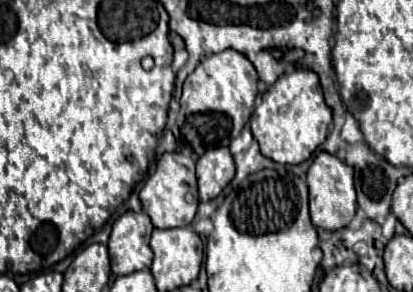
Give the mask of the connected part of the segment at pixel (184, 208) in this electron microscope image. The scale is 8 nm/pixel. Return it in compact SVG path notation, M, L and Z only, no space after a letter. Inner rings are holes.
M180 152L162 154L158 160L156 172L148 178L144 188L138 194L142 210L150 216L154 228L180 228L188 226L198 210L198 186L194 176L194 160L182 156Z

